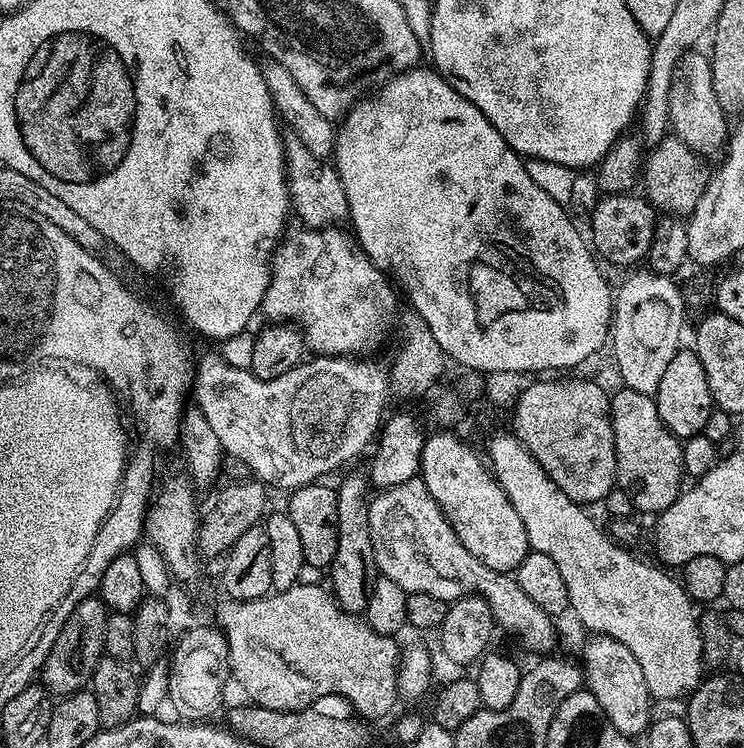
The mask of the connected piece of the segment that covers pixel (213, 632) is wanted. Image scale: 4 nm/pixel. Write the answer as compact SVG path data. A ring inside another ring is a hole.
M195 626L175 641L176 653L171 653L171 672L169 674L168 694L171 703L176 703L176 708L181 712L183 719L188 722L204 722L216 712L220 704L220 691L224 688L224 675L230 672L230 661L228 658L228 640L219 627L201 628Z

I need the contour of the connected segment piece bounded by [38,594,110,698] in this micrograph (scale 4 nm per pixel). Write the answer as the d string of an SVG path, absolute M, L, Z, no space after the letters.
M96 594L87 596L85 600L78 602L78 606L74 606L70 618L66 618L50 654L44 659L38 672L43 687L53 697L63 698L75 692L83 692L91 685L94 670L105 655L104 639L109 615L109 608Z

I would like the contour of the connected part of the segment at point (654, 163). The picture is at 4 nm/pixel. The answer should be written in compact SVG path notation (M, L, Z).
M668 134L649 151L642 164L642 189L653 208L676 218L691 216L698 198L706 190L710 179L709 169L704 169L705 161L697 156L686 142L675 134Z

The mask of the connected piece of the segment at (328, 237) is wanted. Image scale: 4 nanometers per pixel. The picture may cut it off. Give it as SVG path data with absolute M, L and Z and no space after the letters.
M312 226L300 230L304 232L294 233L292 237L289 235L288 248L280 248L276 252L274 275L258 307L261 313L264 311L269 316L269 321L291 322L295 325L302 333L303 343L309 349L312 347L316 351L313 353L320 358L348 358L360 354L356 352L375 342L384 319L396 308L397 293L389 277L360 251L357 241L349 233L348 237L338 229L336 226L328 226L321 230Z

